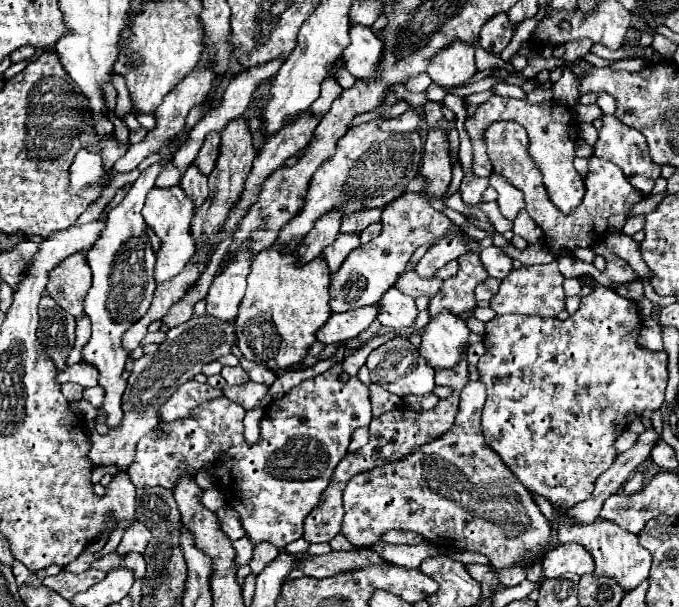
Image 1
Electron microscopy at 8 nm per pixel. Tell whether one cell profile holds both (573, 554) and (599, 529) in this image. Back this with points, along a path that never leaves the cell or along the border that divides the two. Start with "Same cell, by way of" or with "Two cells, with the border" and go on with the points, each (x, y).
Two cells, with the border (559, 543), (578, 543), (581, 544), (581, 547), (587, 548), (590, 551), (590, 554), (592, 554), (596, 565), (596, 569), (594, 570), (593, 574)

